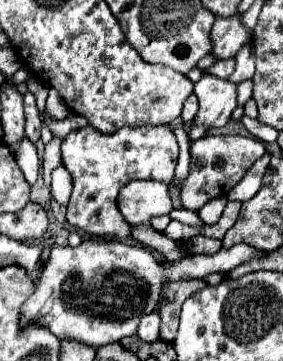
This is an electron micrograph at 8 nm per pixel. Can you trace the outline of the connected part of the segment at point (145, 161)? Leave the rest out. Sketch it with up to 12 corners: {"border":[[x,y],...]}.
{"border":[[92,125],[62,139],[72,175],[66,219],[128,239],[118,191],[170,183],[178,141],[168,125]]}

